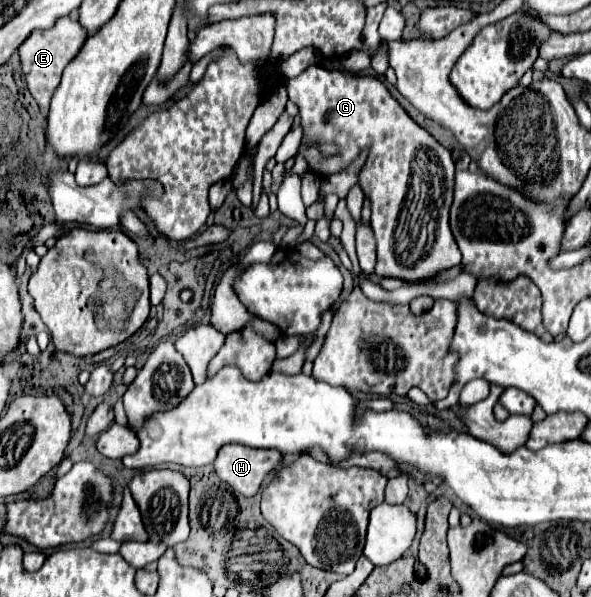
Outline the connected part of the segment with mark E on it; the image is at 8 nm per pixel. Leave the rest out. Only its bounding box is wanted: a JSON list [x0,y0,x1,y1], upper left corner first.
[17,17,87,107]

